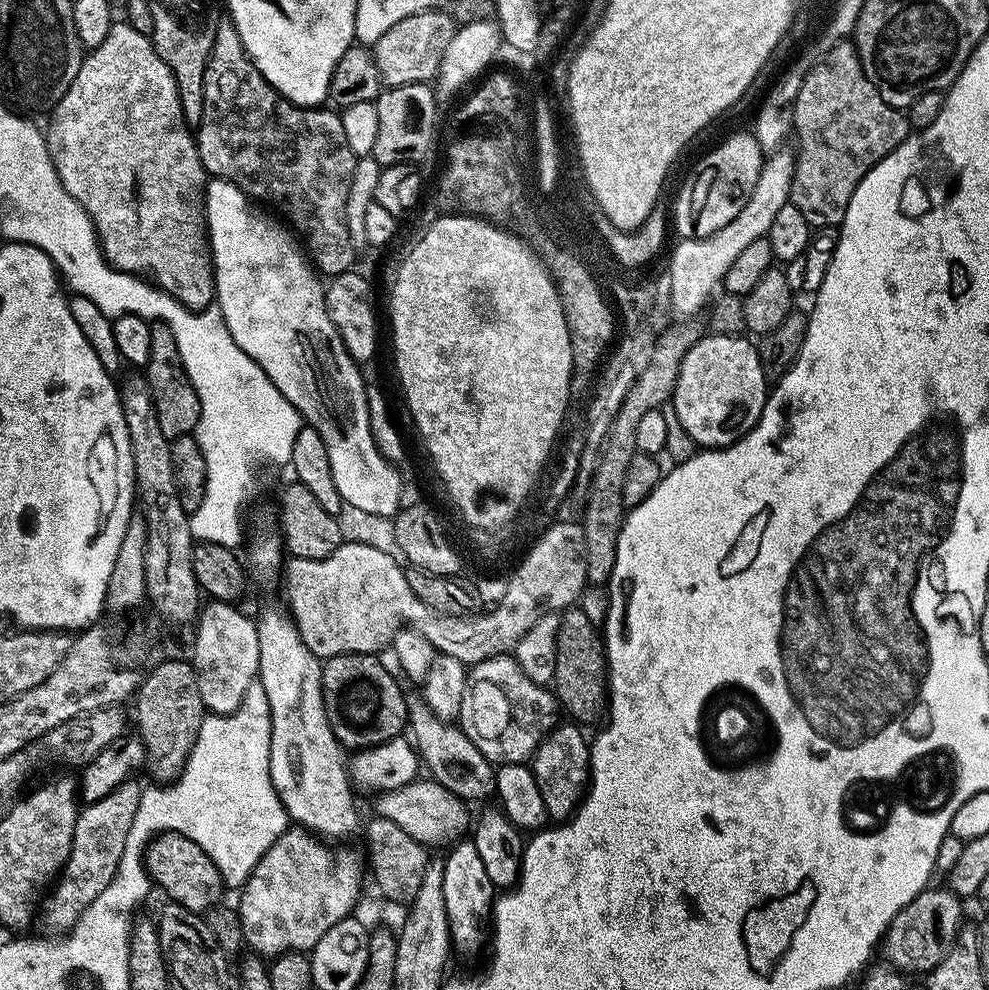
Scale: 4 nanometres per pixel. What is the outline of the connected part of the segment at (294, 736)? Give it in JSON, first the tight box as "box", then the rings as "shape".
{"box":[256,607,356,841],"shape":[[[283,607],[266,609],[258,616],[256,629],[260,643],[258,682],[270,698],[272,711],[270,770],[276,792],[299,827],[329,841],[352,836],[356,832],[356,800],[344,765],[345,749],[334,734],[324,705],[324,664],[303,644],[298,626]]]}

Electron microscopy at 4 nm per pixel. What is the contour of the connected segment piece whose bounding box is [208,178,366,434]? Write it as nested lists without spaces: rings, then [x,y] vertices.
[[[219,178],[211,183],[208,188],[208,232],[212,235],[210,259],[216,273],[219,311],[237,346],[300,411],[303,423],[322,434],[328,426],[342,422],[352,408],[354,394],[358,394],[366,383],[365,377],[360,377],[361,369],[346,350],[344,340],[330,318],[325,285],[320,285],[321,277],[317,269],[310,263],[301,245],[292,241],[293,233],[287,227],[279,228],[270,217],[255,212],[252,209],[253,201],[245,196],[237,184]]]

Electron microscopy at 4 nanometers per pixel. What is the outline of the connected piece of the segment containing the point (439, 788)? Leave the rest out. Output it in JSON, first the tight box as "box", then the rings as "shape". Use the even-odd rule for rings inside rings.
{"box":[375,778,470,846],"shape":[[[431,778],[417,779],[415,784],[397,792],[385,792],[377,795],[375,815],[381,820],[389,820],[397,824],[401,830],[406,830],[414,842],[425,846],[432,844],[448,844],[455,846],[469,835],[470,820],[468,824],[469,805],[455,796],[449,789]]]}

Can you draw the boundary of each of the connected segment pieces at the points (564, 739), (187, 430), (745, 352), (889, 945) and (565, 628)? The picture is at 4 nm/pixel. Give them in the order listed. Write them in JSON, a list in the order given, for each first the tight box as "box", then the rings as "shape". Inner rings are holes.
[{"box":[530,723,592,822],"shape":[[[567,723],[553,728],[530,761],[531,770],[538,782],[538,790],[542,790],[542,802],[546,802],[549,817],[556,822],[572,819],[584,800],[592,778],[592,749],[589,737],[586,738],[580,733],[582,728],[579,723]]]},{"box":[146,323,200,442],"shape":[[[167,323],[152,324],[146,379],[152,391],[152,400],[156,403],[158,426],[162,426],[164,437],[171,442],[183,436],[193,435],[200,421],[200,399],[184,373],[184,366],[180,362],[180,351],[176,349],[176,333]]]},{"box":[670,335,770,450],"shape":[[[705,335],[697,344],[692,345],[680,367],[670,408],[676,412],[677,420],[689,438],[701,449],[719,450],[737,444],[743,436],[749,436],[759,426],[768,405],[770,376],[764,367],[761,349],[757,345],[755,348],[751,339],[742,339],[739,335]]]},{"box":[882,887,965,974],"shape":[[[947,887],[936,888],[923,892],[910,906],[906,906],[906,910],[902,910],[902,914],[898,914],[898,918],[894,918],[894,922],[888,928],[882,941],[883,959],[891,964],[897,972],[901,974],[909,974],[908,972],[924,972],[930,974],[938,966],[942,964],[950,954],[950,950],[956,947],[962,929],[965,927],[964,921],[964,904],[965,901],[957,896],[955,892]]]},{"box":[554,606,608,726],"shape":[[[580,606],[567,609],[560,616],[556,643],[556,678],[554,695],[559,707],[569,712],[573,721],[587,726],[605,715],[608,706],[608,657],[601,633]]]}]

